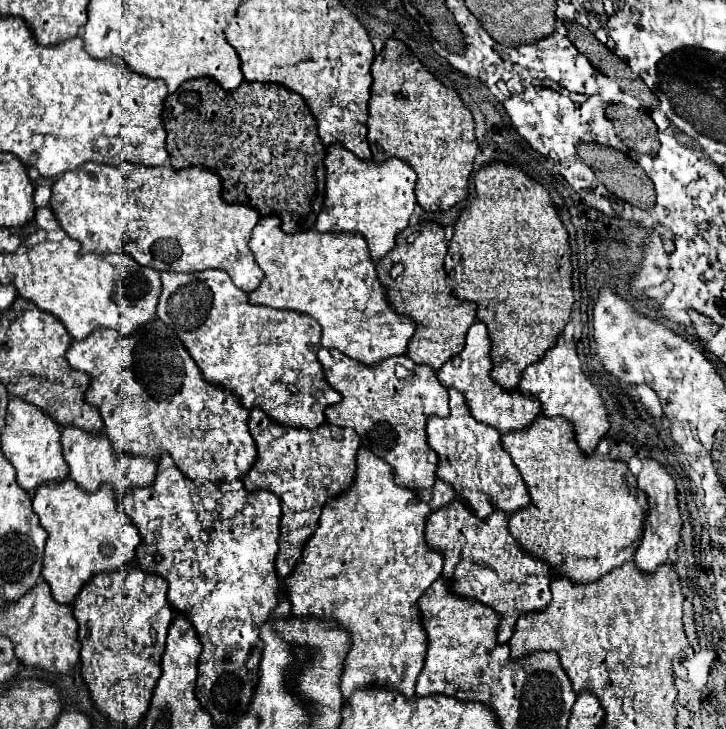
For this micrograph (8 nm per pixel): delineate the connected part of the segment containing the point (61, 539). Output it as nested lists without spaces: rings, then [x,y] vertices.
[[[66,478],[60,484],[42,484],[32,498],[32,508],[38,514],[42,528],[48,532],[42,578],[50,586],[56,602],[72,604],[84,584],[96,574],[118,570],[124,564],[134,562],[140,534],[128,516],[122,516],[118,510],[112,488],[100,488],[100,492],[88,494]]]

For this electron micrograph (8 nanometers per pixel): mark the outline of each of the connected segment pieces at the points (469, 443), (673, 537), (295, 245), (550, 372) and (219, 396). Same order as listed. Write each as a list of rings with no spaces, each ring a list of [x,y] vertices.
[[[456,390],[450,392],[450,416],[438,418],[430,416],[426,424],[428,444],[438,454],[438,480],[450,484],[456,496],[480,518],[488,518],[494,510],[502,510],[506,514],[514,514],[522,508],[530,506],[528,490],[522,482],[518,468],[512,458],[504,452],[500,444],[500,434],[486,424],[472,420],[464,396]]]
[[[650,458],[642,460],[642,470],[636,478],[638,478],[638,488],[646,494],[648,518],[644,522],[644,536],[642,536],[640,548],[636,550],[634,562],[636,562],[636,566],[642,574],[652,574],[662,564],[668,562],[670,550],[678,548],[682,518],[680,518],[680,512],[678,512],[678,496],[676,496],[674,480],[670,478],[670,474],[656,460],[650,460]]]
[[[270,216],[256,224],[248,246],[256,258],[256,264],[264,272],[260,288],[250,294],[250,304],[270,306],[276,310],[294,310],[312,316],[322,326],[324,348],[336,348],[366,366],[380,364],[390,356],[406,354],[406,346],[414,334],[414,320],[396,314],[388,306],[386,292],[378,282],[366,240],[360,234],[320,234],[314,228],[298,234],[284,234],[280,230],[280,220]]]
[[[558,338],[558,344],[550,348],[540,362],[524,370],[518,384],[518,392],[538,398],[544,416],[564,416],[574,428],[574,440],[582,454],[590,456],[596,450],[596,444],[608,432],[608,416],[604,410],[604,402],[598,390],[592,386],[592,382],[582,374],[580,360],[576,356],[576,348],[572,342],[564,342],[562,338]]]
[[[160,320],[146,324],[130,338],[122,338],[112,330],[94,332],[88,340],[72,342],[66,358],[72,368],[90,376],[84,400],[100,410],[106,434],[116,450],[150,460],[160,460],[164,454],[170,454],[180,472],[188,478],[202,478],[212,484],[242,480],[254,466],[258,454],[254,440],[248,434],[248,410],[242,408],[232,392],[210,386],[202,378],[200,368],[194,364],[184,344],[170,328],[164,328]]]

